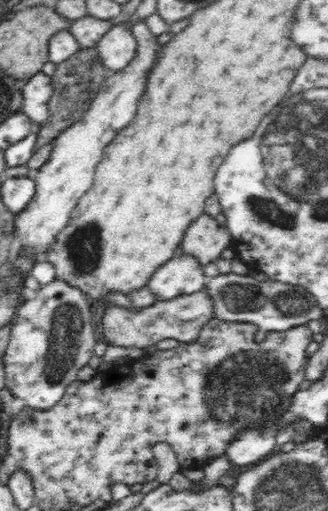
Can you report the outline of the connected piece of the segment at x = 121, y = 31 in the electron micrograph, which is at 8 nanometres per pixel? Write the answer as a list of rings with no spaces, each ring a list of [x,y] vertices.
[[[127,22],[113,25],[95,47],[110,73],[124,69],[136,55],[136,39],[131,25]]]

